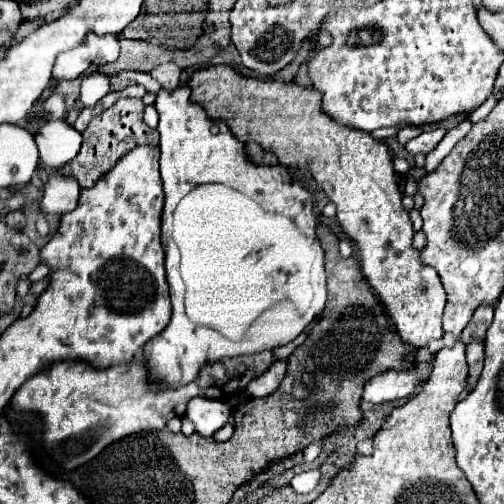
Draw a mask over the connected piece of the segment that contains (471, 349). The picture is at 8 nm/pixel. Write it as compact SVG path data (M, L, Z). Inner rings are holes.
M473 341L467 345L467 365L469 365L469 375L467 375L467 385L465 389L473 389L479 373L483 369L483 343L481 341Z

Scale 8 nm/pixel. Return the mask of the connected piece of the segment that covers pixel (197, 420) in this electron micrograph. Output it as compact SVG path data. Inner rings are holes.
M193 399L185 411L185 419L195 425L195 431L203 437L211 437L221 429L231 415L231 405L223 399Z

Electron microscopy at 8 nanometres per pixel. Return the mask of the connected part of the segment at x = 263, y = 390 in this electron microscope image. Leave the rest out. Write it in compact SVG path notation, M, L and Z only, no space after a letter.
M275 361L273 367L269 367L269 371L261 373L257 379L253 379L253 383L248 384L245 389L246 394L250 398L267 397L269 393L273 393L279 387L281 377L285 375L285 369L287 369L287 363Z

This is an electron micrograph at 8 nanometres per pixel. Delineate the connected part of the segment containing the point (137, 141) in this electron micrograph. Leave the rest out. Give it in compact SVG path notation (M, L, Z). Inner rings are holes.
M119 99L113 107L103 111L97 119L89 123L89 127L83 131L83 145L77 157L69 163L65 163L59 171L67 177L75 177L81 187L93 187L105 173L111 171L111 167L129 153L131 149L139 145L151 145L157 147L159 135L157 129L151 129L143 121L143 101L141 99Z

